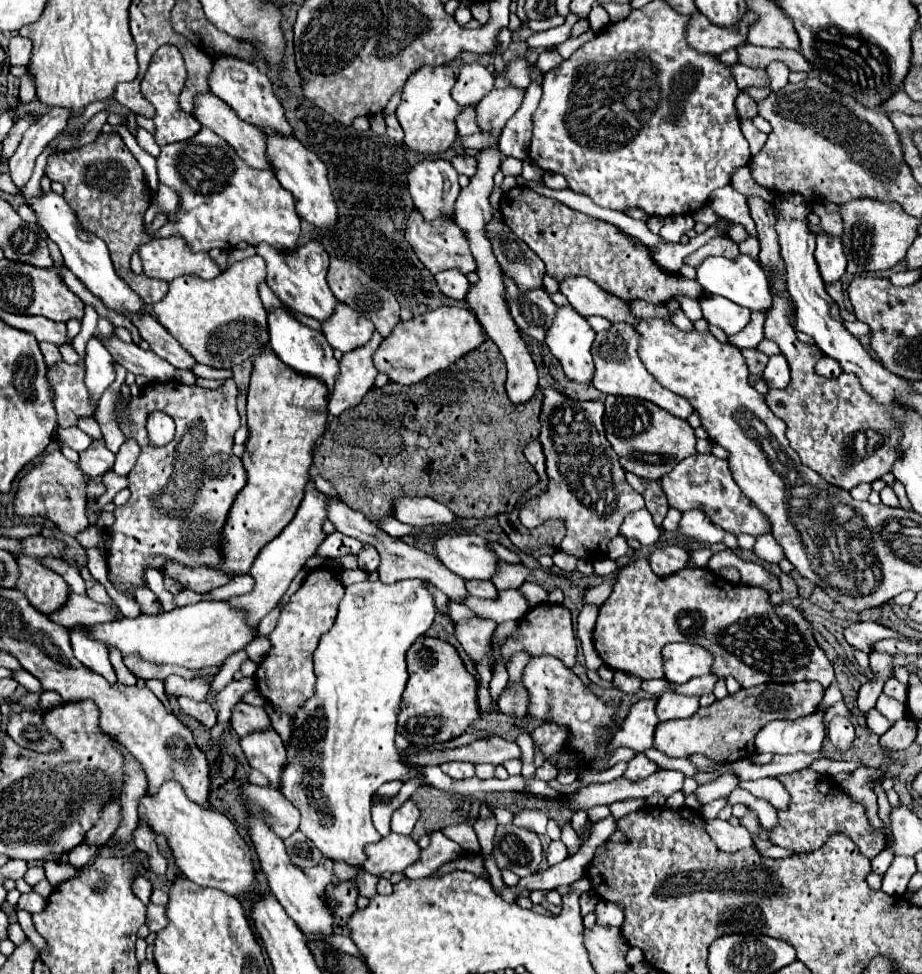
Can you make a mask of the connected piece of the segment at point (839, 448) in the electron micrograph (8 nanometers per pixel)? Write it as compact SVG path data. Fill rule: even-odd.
M759 260L757 264L767 272L773 296L773 308L767 314L763 332L767 340L773 340L781 348L791 366L789 386L783 390L769 390L765 402L773 410L773 414L787 424L787 438L791 442L791 448L797 450L805 466L815 470L829 484L835 484L843 490L851 490L861 482L873 482L881 478L891 470L899 444L899 432L895 430L889 412L863 392L859 379L854 374L842 373L839 378L823 378L813 372L813 362L817 362L825 354L817 348L817 344L805 344L797 338L789 321L789 315L794 312L793 305L775 290L775 272L765 268ZM859 432L867 436L865 456L853 456L851 452Z

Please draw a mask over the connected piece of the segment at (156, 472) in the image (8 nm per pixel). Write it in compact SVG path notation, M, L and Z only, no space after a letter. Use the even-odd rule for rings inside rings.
M229 378L225 384L217 390L205 390L199 386L185 386L181 382L151 382L143 388L139 396L129 398L127 404L123 404L123 396L117 396L115 402L115 416L119 420L119 426L127 438L137 440L141 446L141 454L137 458L137 464L127 476L131 498L127 504L115 508L115 524L107 530L113 538L109 550L107 550L107 566L109 566L109 580L113 584L119 584L125 592L131 594L131 586L143 586L143 566L163 568L167 560L179 560L187 566L217 566L219 556L219 542L221 542L221 528L227 520L227 512L239 494L239 490L245 486L247 474L241 464L241 458L237 458L231 452L233 446L233 434L237 432L241 420L237 412L237 388L235 382ZM161 410L169 414L175 424L175 440L171 440L163 448L151 448L147 446L147 432L145 422L147 414Z

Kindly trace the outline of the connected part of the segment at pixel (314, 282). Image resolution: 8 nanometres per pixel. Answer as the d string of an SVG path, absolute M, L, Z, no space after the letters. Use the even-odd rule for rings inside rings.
M309 242L305 246L299 246L295 252L277 252L269 244L259 244L257 254L263 256L265 262L267 262L267 284L269 284L269 288L275 292L275 296L287 308L303 312L305 316L311 316L319 322L333 316L339 300L333 296L333 292L331 292L331 288L327 286L327 280L325 280L325 274L327 274L327 268L329 268L329 256L327 256L325 248L321 248L321 244ZM313 252L317 252L323 258L323 270L319 274L311 274L309 266L307 266L307 260Z

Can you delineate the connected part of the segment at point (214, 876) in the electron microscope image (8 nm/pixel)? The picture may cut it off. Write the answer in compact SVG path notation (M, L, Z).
M165 782L159 794L139 800L139 816L147 818L151 828L167 836L177 868L195 884L219 888L231 896L249 898L255 894L257 872L249 844L239 836L233 822L213 808L201 808L191 802L177 782Z

